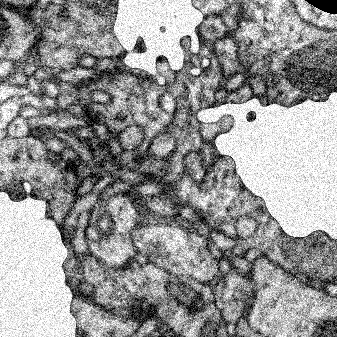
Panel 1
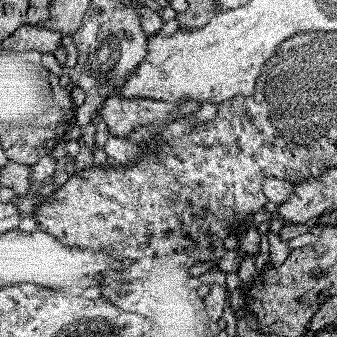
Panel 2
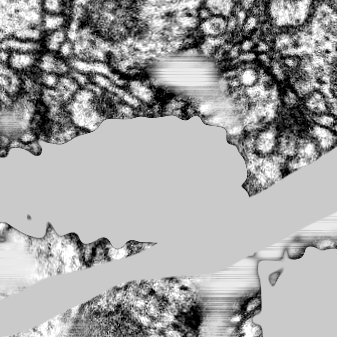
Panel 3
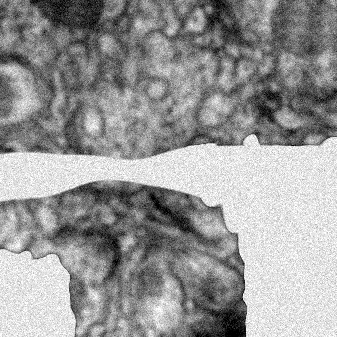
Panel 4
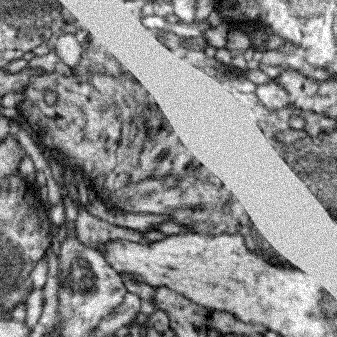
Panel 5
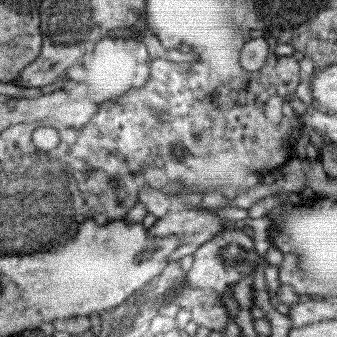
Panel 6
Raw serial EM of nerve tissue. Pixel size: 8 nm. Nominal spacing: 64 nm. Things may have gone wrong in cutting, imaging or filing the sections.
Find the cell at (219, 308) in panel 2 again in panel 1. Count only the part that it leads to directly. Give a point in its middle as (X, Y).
(209, 31)

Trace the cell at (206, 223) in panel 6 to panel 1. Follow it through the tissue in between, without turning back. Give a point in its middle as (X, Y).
(181, 253)

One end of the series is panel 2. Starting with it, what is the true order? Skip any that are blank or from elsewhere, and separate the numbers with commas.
2, 5, 6, 4, 3, 1

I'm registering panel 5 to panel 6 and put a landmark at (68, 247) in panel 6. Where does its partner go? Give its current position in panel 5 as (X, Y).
(257, 256)

